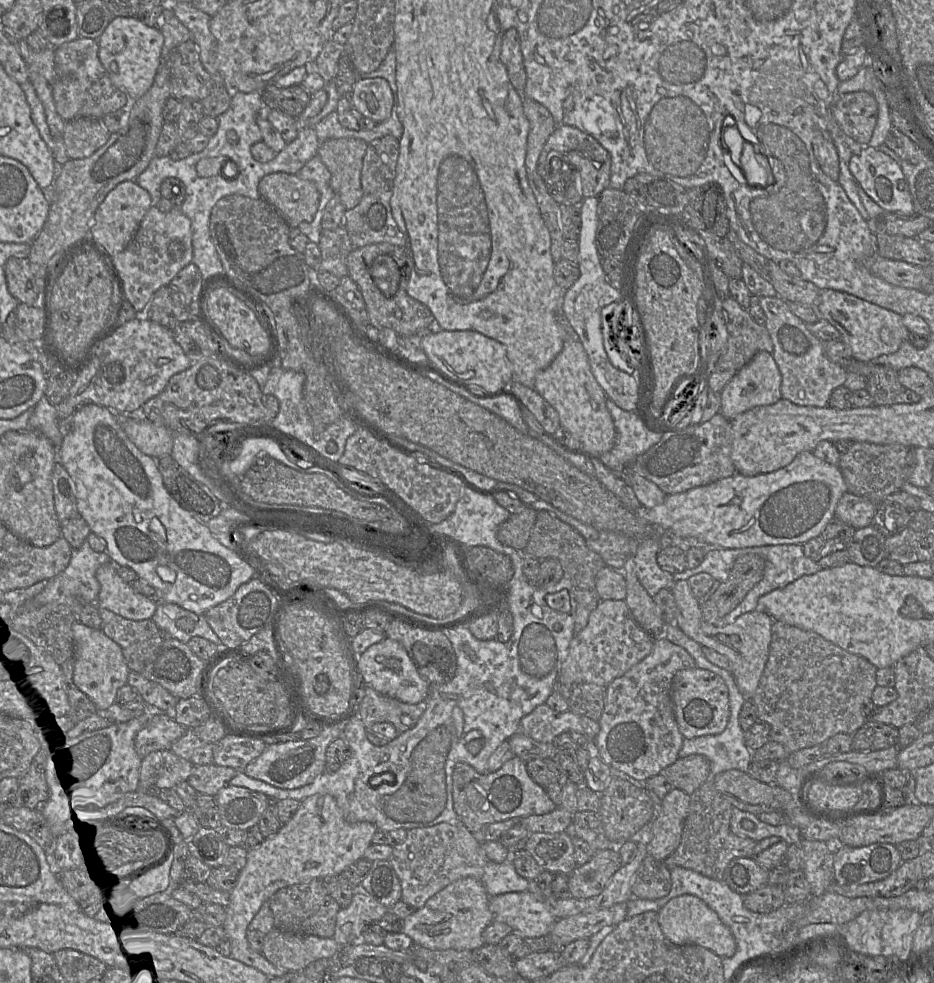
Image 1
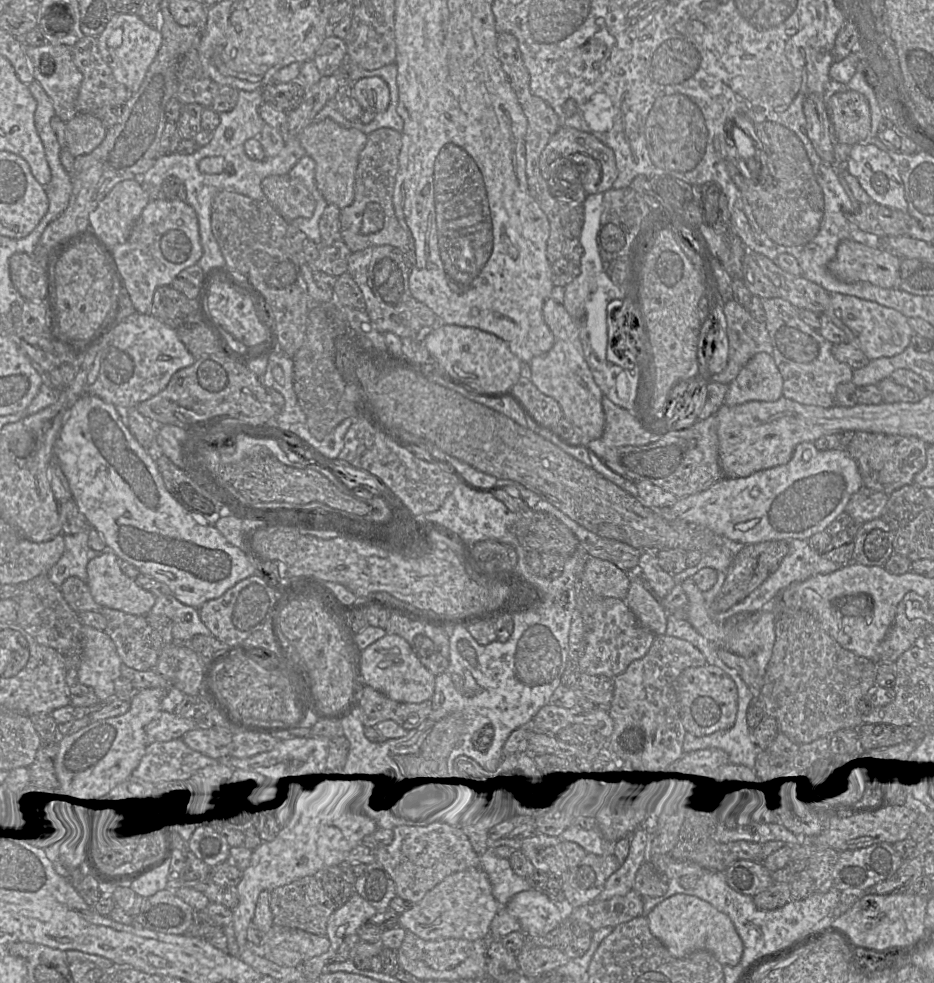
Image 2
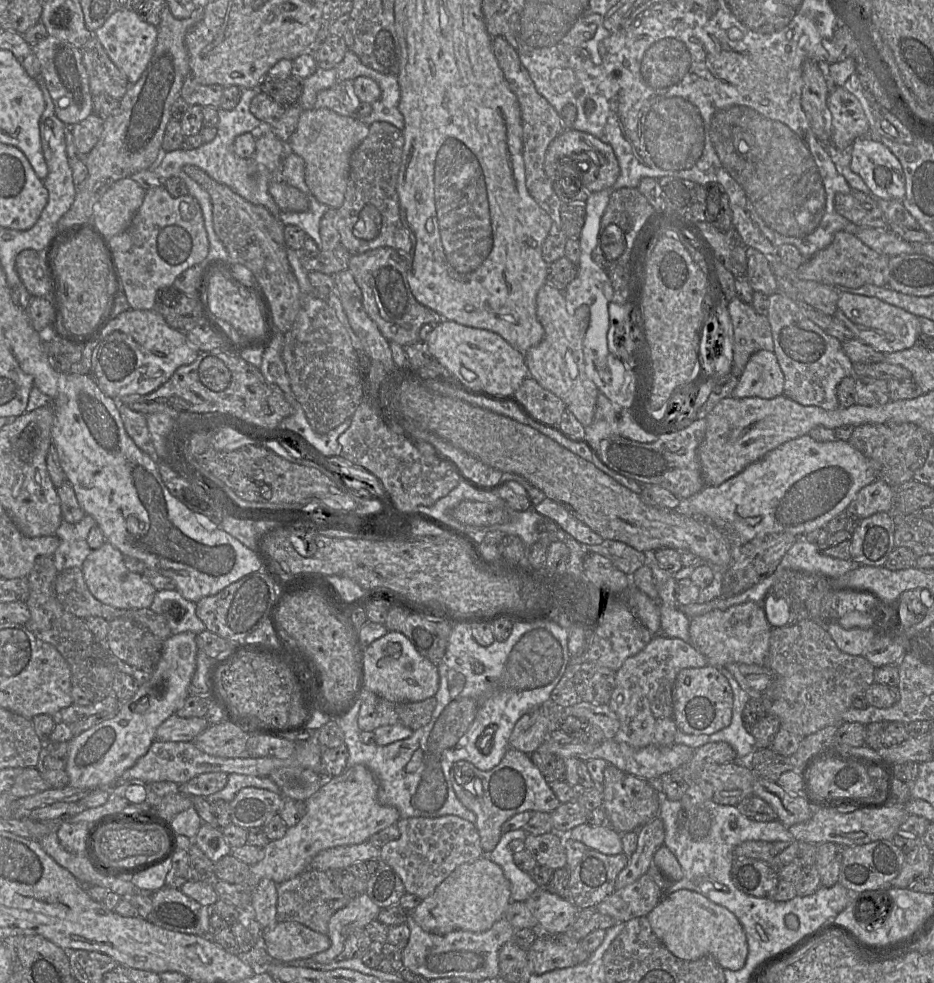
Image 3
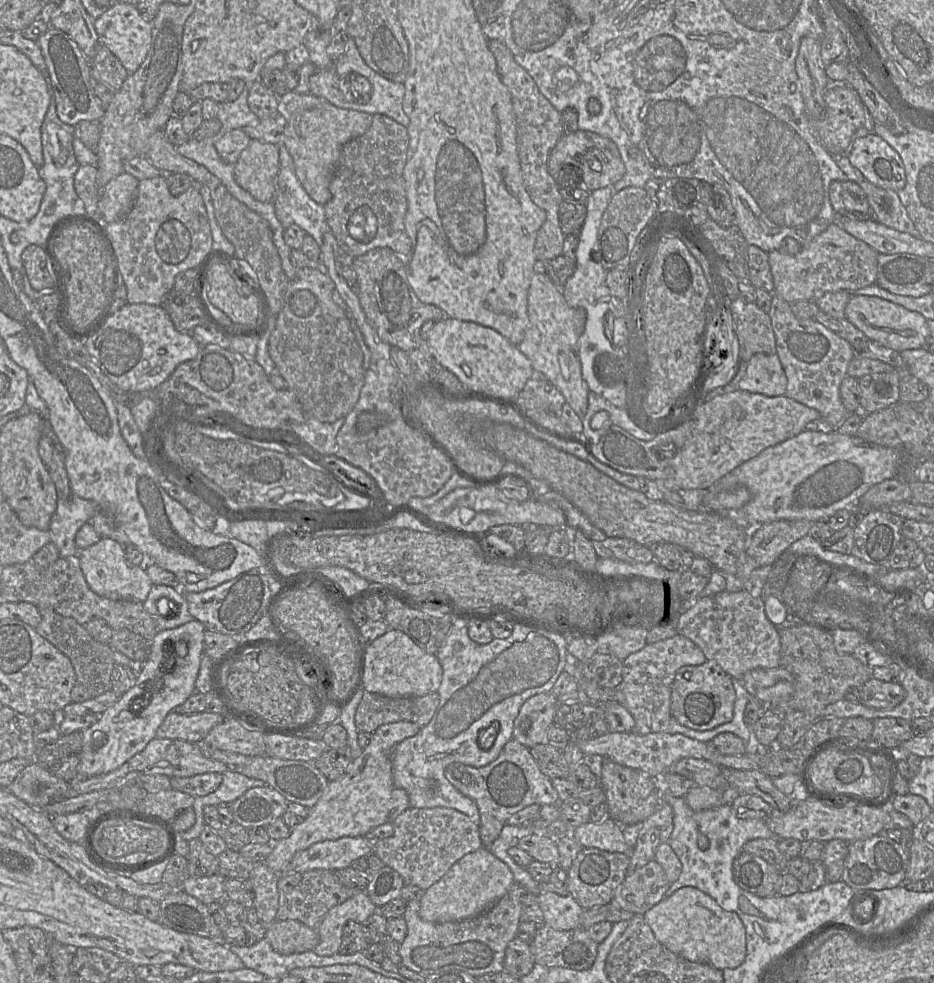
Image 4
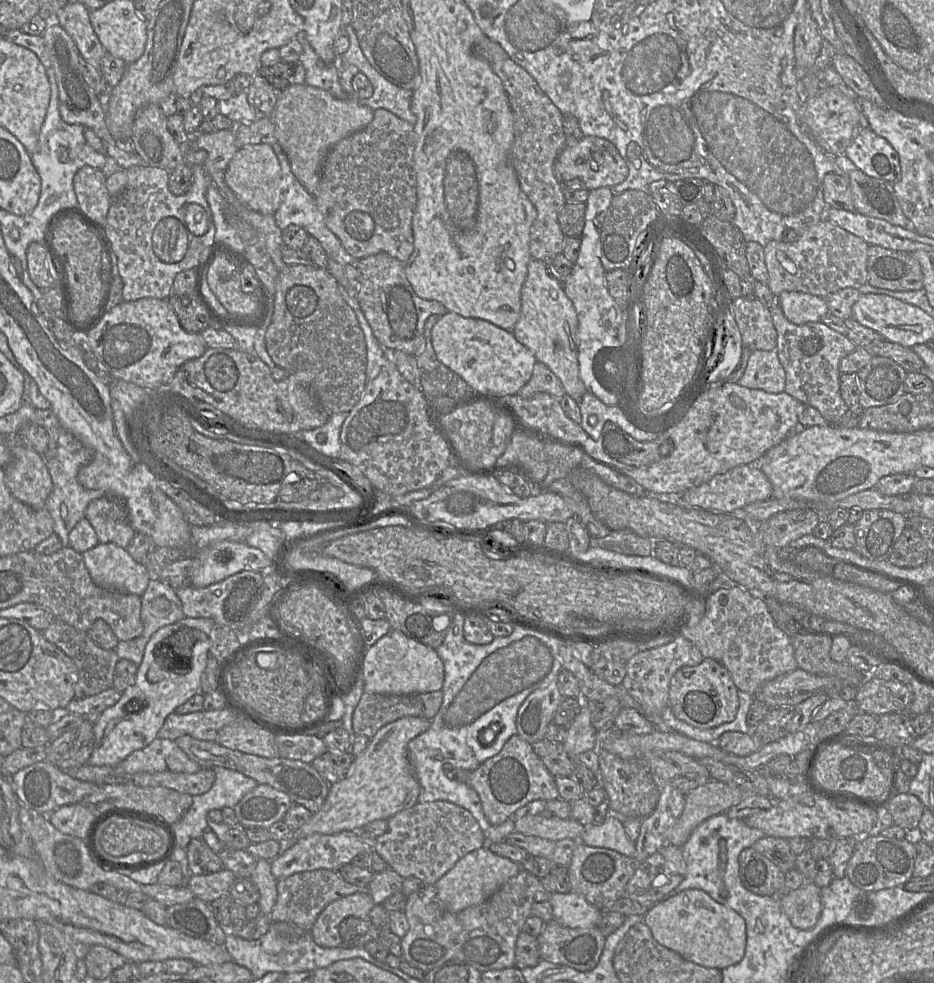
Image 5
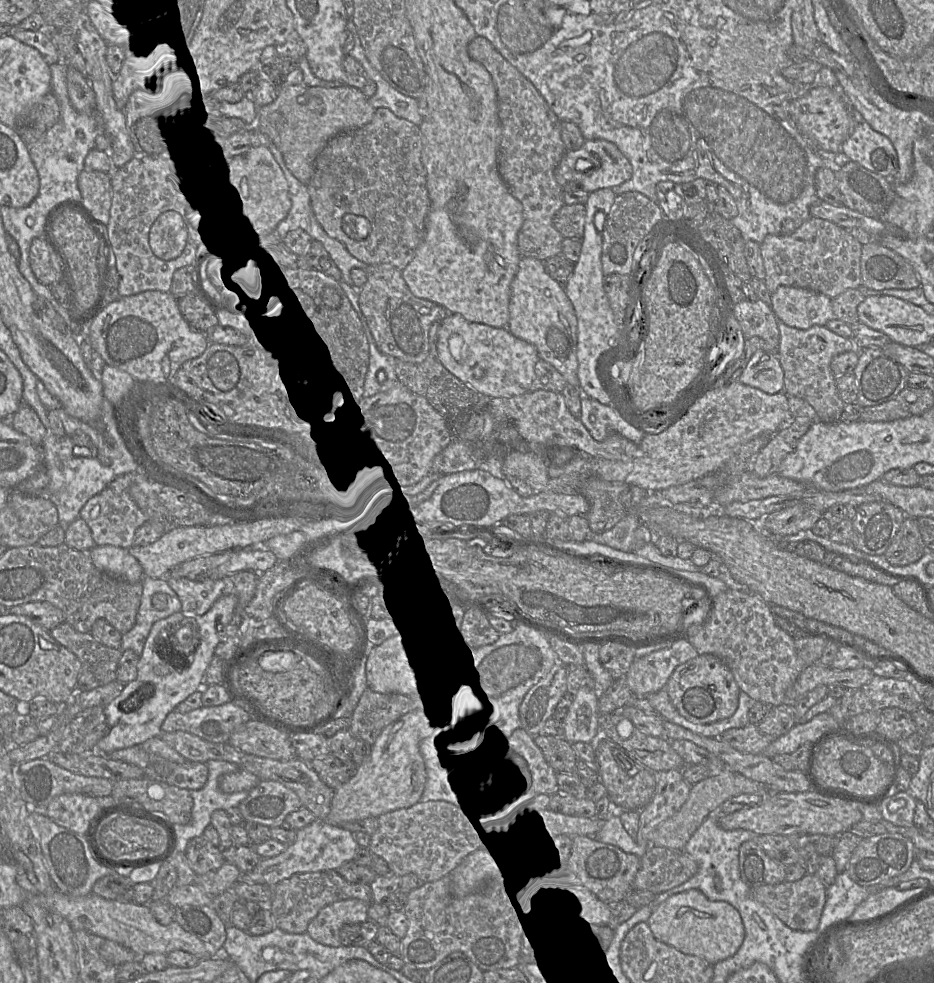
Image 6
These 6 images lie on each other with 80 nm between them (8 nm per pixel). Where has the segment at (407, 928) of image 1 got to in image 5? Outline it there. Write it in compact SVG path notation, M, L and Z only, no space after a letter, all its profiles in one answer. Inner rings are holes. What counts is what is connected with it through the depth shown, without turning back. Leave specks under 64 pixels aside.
M482 846L459 859L448 872L433 884L436 889L437 901L442 909L451 913L479 905L499 890L507 880L515 876L520 869L520 864L493 853L487 846Z

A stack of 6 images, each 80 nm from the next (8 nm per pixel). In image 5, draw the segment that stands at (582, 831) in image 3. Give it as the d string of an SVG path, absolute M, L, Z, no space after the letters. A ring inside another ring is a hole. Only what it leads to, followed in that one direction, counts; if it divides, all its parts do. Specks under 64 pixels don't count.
M608 816L602 823L585 827L578 841L588 846L609 848L629 857L634 856L635 843L628 838L623 822L617 816Z

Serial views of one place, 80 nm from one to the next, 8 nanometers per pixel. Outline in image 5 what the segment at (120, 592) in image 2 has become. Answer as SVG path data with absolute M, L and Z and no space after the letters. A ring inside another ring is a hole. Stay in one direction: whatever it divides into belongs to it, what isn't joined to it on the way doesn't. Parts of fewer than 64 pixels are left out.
M112 542L98 543L82 555L93 582L107 590L136 594L141 597L152 578L144 563L135 561L126 549Z

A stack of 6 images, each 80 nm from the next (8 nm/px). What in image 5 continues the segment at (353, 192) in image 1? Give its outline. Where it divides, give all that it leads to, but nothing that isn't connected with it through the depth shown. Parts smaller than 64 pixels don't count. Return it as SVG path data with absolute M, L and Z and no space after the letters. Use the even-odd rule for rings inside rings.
M291 84L277 92L277 102L269 117L275 124L277 142L286 154L293 174L308 193L315 195L322 163L331 147L365 129L373 120L374 110L357 98L339 100L323 89L307 84Z

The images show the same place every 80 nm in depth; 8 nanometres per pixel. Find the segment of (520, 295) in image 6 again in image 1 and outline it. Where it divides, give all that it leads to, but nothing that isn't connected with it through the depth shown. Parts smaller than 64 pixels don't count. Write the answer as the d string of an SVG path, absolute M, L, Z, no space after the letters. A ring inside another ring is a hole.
M561 311L557 320L564 330L563 348L547 368L538 372L534 389L556 409L560 426L580 441L583 454L599 458L613 448L616 438L614 421L606 406L607 396L591 372L587 353L578 335Z

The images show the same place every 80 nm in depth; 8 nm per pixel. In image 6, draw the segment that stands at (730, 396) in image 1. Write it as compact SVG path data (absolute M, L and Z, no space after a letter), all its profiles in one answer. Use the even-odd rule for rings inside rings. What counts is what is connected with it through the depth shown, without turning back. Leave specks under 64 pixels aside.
M756 351L738 381L767 394L784 391L784 371L776 353Z

